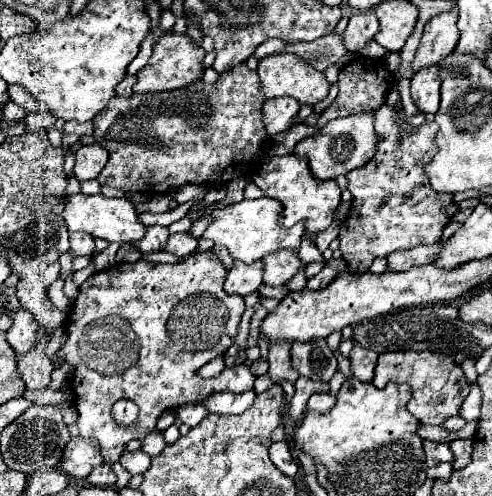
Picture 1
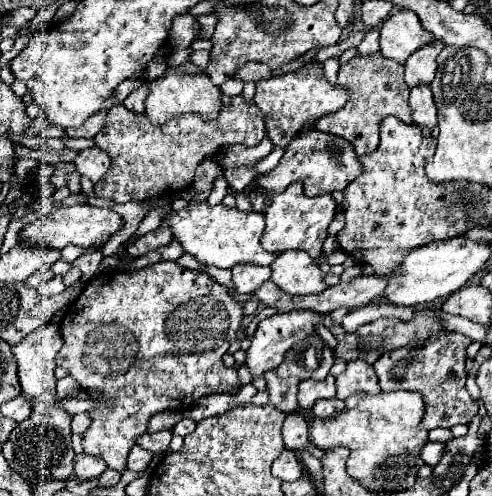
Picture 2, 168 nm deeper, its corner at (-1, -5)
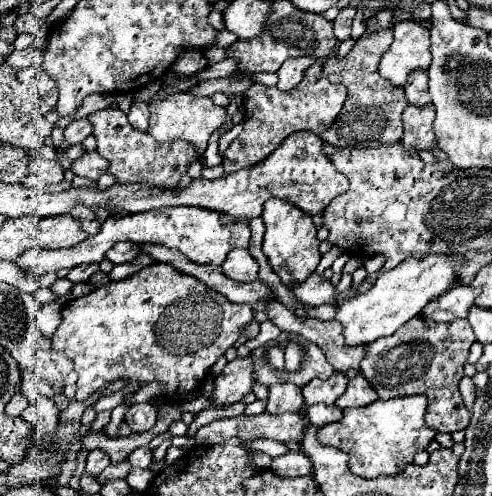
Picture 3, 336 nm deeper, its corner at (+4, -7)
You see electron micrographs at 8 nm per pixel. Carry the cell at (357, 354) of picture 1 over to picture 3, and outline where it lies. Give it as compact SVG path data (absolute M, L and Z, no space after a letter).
M357 374L355 378L351 378L351 382L347 386L347 392L335 402L335 406L341 408L341 410L359 408L359 406L367 406L375 400L377 400L375 390L367 384L367 380L361 374Z

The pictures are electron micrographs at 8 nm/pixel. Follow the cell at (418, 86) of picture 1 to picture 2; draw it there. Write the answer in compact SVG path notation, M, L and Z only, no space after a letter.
M422 84L410 90L410 110L412 110L412 122L418 126L436 126L436 104L432 98L430 84Z

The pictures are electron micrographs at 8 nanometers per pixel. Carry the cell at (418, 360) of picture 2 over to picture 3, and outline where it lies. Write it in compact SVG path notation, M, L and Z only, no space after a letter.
M421 316L409 320L393 336L379 338L367 344L367 354L361 360L361 374L373 386L379 400L397 396L427 394L427 426L453 434L465 430L469 424L469 410L463 404L459 382L463 378L463 366L469 356L469 348L475 342L475 334L467 320L455 320L449 324L435 324Z

